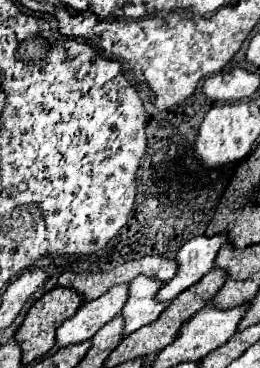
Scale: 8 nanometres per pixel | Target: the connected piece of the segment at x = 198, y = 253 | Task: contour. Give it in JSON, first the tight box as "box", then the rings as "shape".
{"box":[156,234,226,302],"shape":[[[224,234],[216,236],[196,236],[188,240],[176,254],[178,262],[178,272],[170,282],[166,282],[158,292],[156,300],[158,302],[170,302],[174,300],[180,292],[184,292],[188,286],[198,282],[208,270],[214,268],[214,258],[220,250],[220,246],[226,242]]]}

